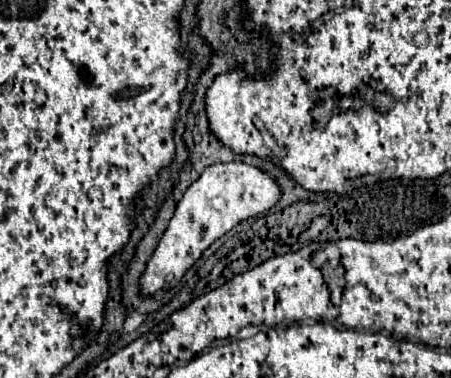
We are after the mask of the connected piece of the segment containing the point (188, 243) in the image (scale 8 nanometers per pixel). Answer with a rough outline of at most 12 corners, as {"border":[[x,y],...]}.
{"border":[[243,162],[209,166],[177,204],[143,294],[173,288],[203,250],[283,190]]}

